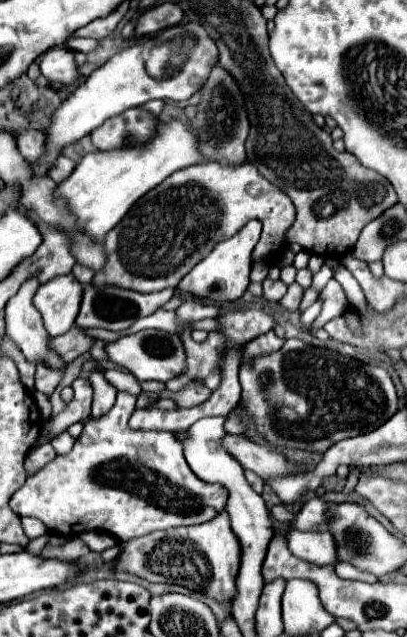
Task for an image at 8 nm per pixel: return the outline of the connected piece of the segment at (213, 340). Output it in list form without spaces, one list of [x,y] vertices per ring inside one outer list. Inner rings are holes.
[[[184,330],[182,334],[182,342],[188,354],[188,368],[182,376],[168,380],[166,382],[166,390],[170,392],[180,392],[186,384],[194,382],[194,380],[202,380],[210,390],[218,388],[218,380],[220,380],[220,368],[218,368],[218,352],[222,350],[222,336],[218,334],[210,334],[206,338],[206,342],[194,342],[190,338],[190,330]]]

